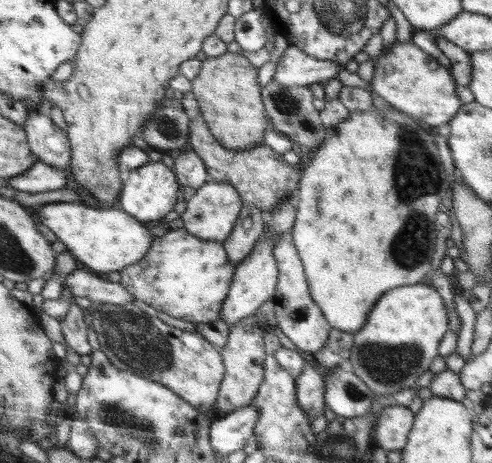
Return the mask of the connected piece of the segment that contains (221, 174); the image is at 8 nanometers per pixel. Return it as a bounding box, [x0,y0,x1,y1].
[189,117,302,215]

